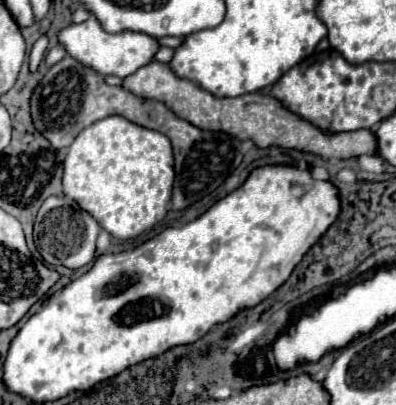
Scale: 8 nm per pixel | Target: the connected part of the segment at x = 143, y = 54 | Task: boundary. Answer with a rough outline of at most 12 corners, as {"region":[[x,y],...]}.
{"region":[[95,17],[59,31],[79,63],[121,79],[149,65],[159,39],[107,33]]}

